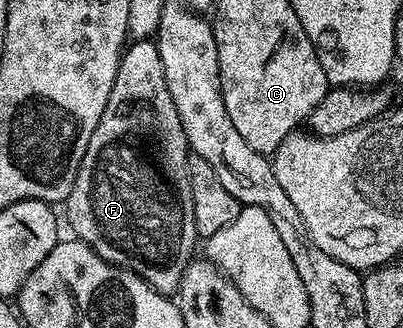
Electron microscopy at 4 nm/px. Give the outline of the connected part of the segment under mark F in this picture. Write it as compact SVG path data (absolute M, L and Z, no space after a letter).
M149 38L131 42L122 52L122 59L118 63L116 81L112 85L112 93L108 97L108 105L104 105L104 113L96 125L96 133L92 133L92 141L88 141L88 149L84 153L84 161L80 161L80 169L76 173L76 181L72 185L72 193L66 199L64 210L66 219L70 222L73 234L82 243L97 253L106 262L125 267L140 276L148 285L152 285L163 293L177 292L182 274L190 260L195 258L194 242L199 242L200 236L196 233L196 225L192 217L192 189L188 185L188 148L184 125L180 125L180 113L176 113L176 105L172 101L172 93L168 93L168 81L164 81L164 65L160 65L160 53L157 42Z

